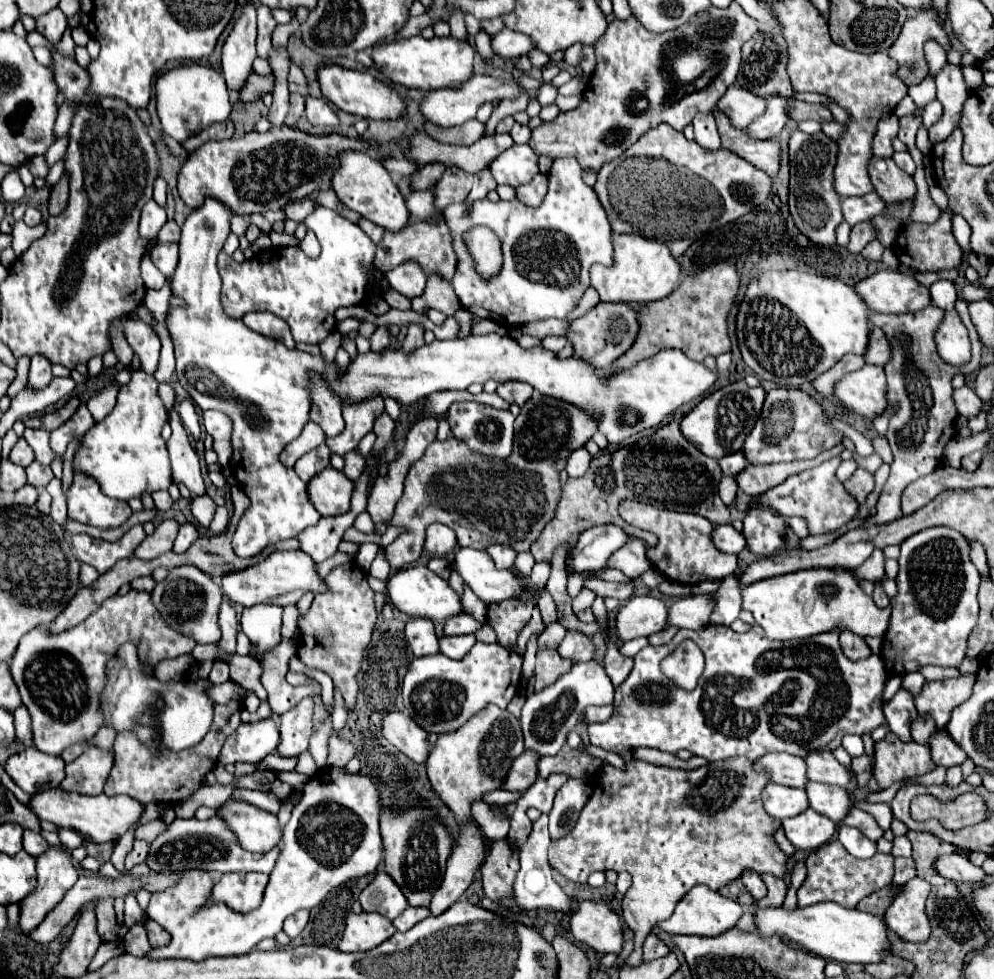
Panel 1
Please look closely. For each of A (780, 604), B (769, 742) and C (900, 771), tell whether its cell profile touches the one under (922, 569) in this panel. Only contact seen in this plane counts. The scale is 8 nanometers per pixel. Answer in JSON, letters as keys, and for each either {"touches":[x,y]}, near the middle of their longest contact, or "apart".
{"A":{"touches":[887,621]},"B":{"touches":[883,664]},"C":"apart"}

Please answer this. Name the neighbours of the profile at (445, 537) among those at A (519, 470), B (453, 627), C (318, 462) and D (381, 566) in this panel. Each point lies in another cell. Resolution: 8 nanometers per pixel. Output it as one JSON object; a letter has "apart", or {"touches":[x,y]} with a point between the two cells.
{"A":{"touches":[443,523]},"B":"apart","C":"apart","D":"apart"}

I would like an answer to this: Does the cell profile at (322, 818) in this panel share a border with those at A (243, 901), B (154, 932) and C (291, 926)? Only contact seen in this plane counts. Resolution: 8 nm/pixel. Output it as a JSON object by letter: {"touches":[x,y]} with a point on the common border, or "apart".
{"A":{"touches":[231,908]},"B":{"touches":[166,930]},"C":{"touches":[293,914]}}

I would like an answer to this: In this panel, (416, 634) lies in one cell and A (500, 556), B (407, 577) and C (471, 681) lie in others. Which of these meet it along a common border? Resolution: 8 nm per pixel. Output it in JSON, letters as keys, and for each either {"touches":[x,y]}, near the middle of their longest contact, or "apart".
{"A":"apart","B":{"touches":[430,622]},"C":{"touches":[427,654]}}

